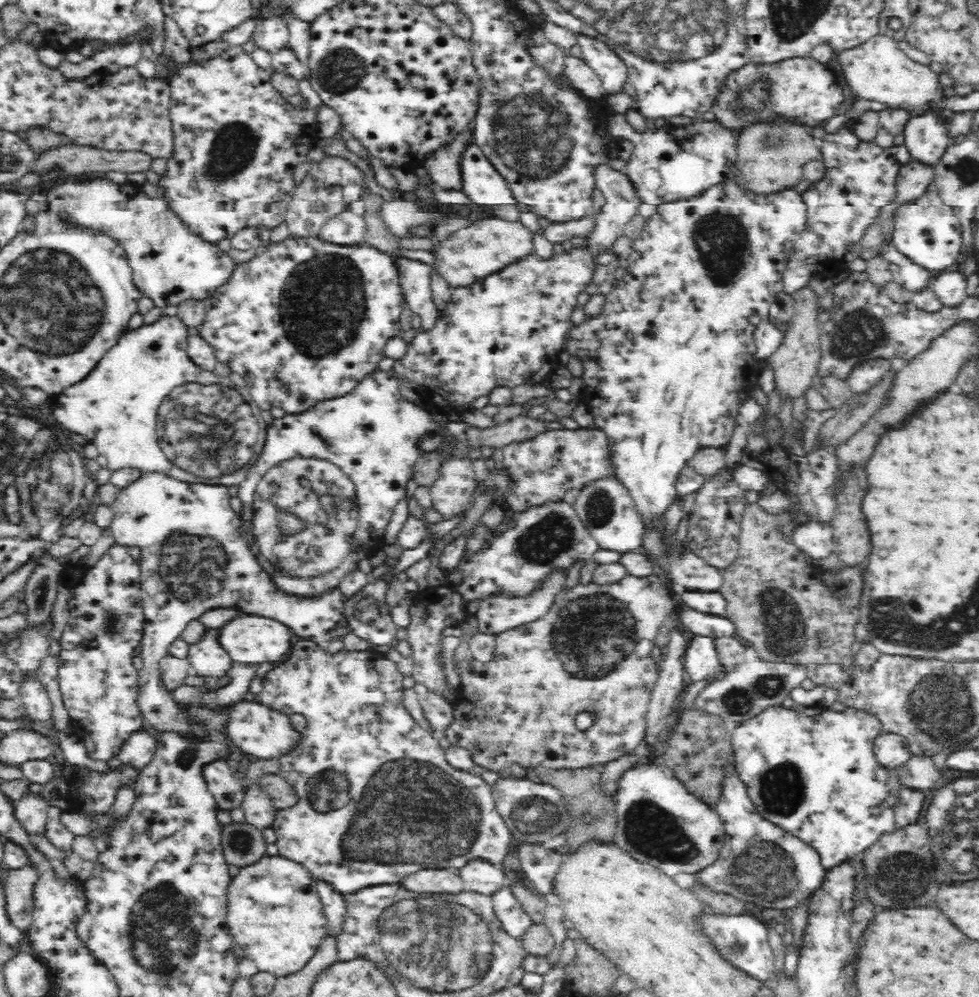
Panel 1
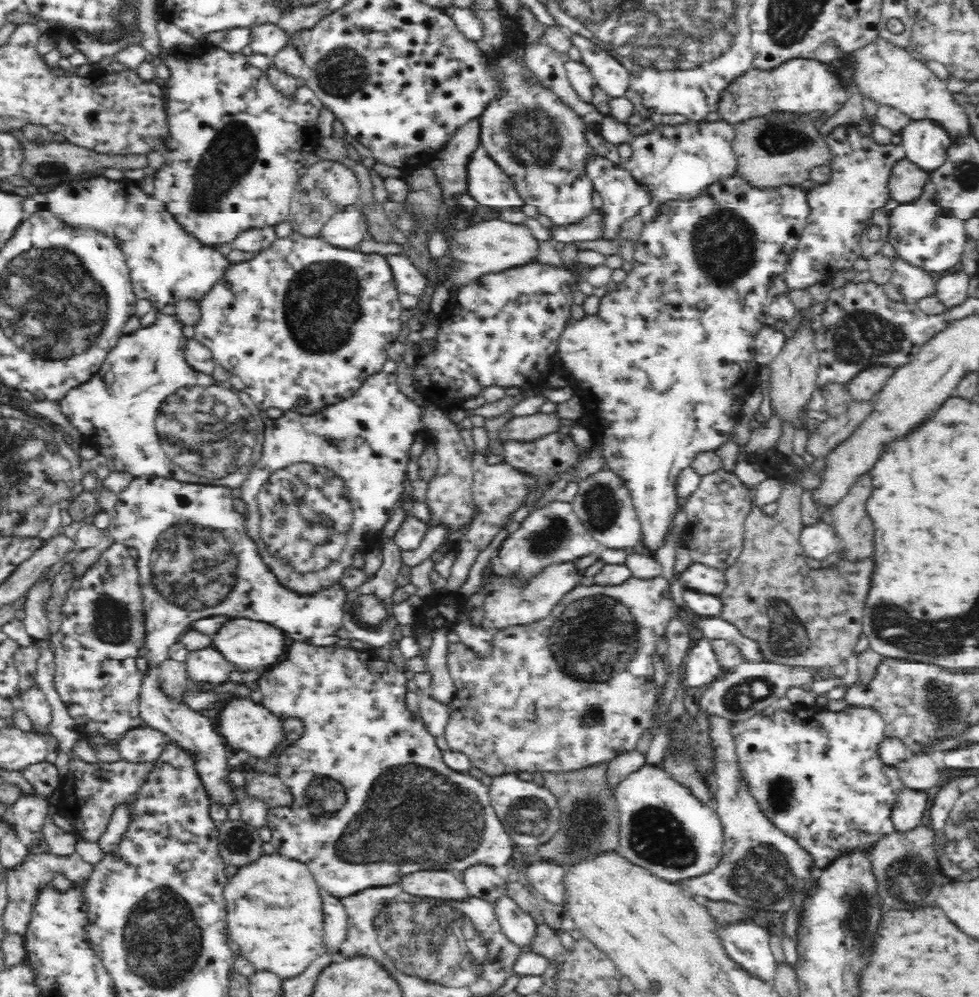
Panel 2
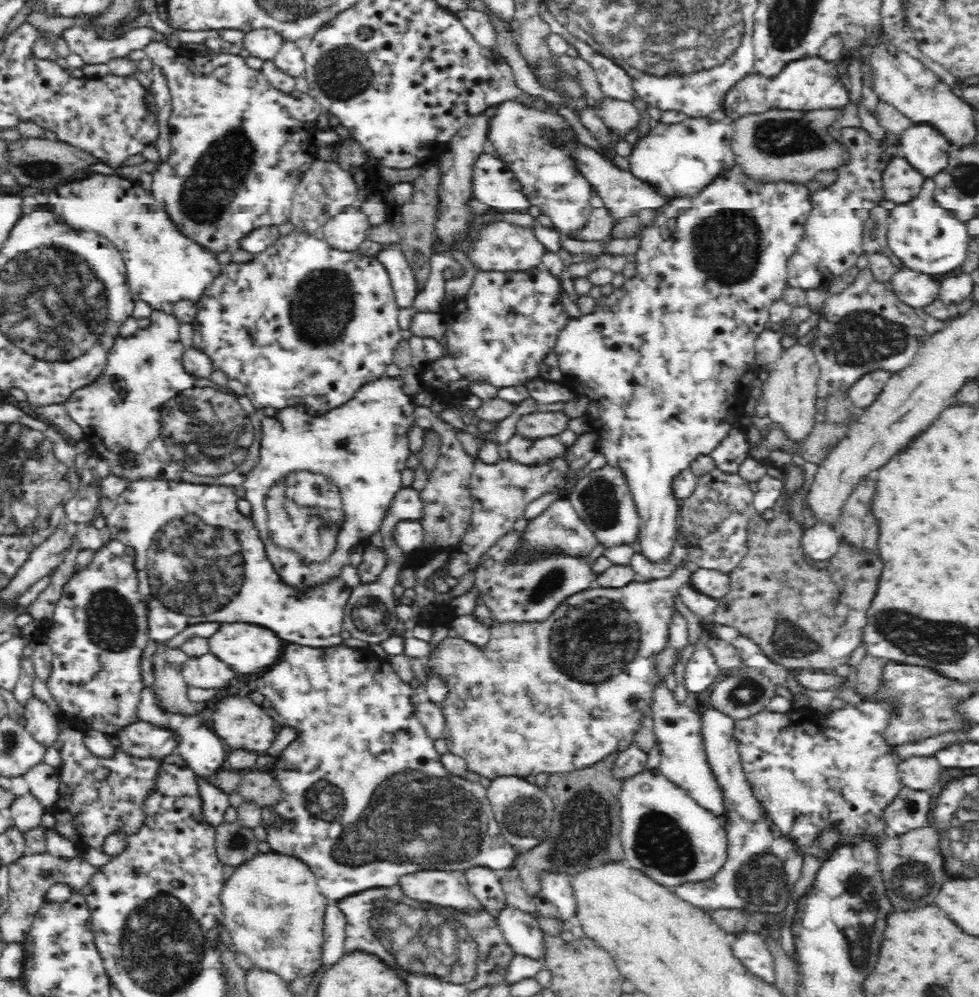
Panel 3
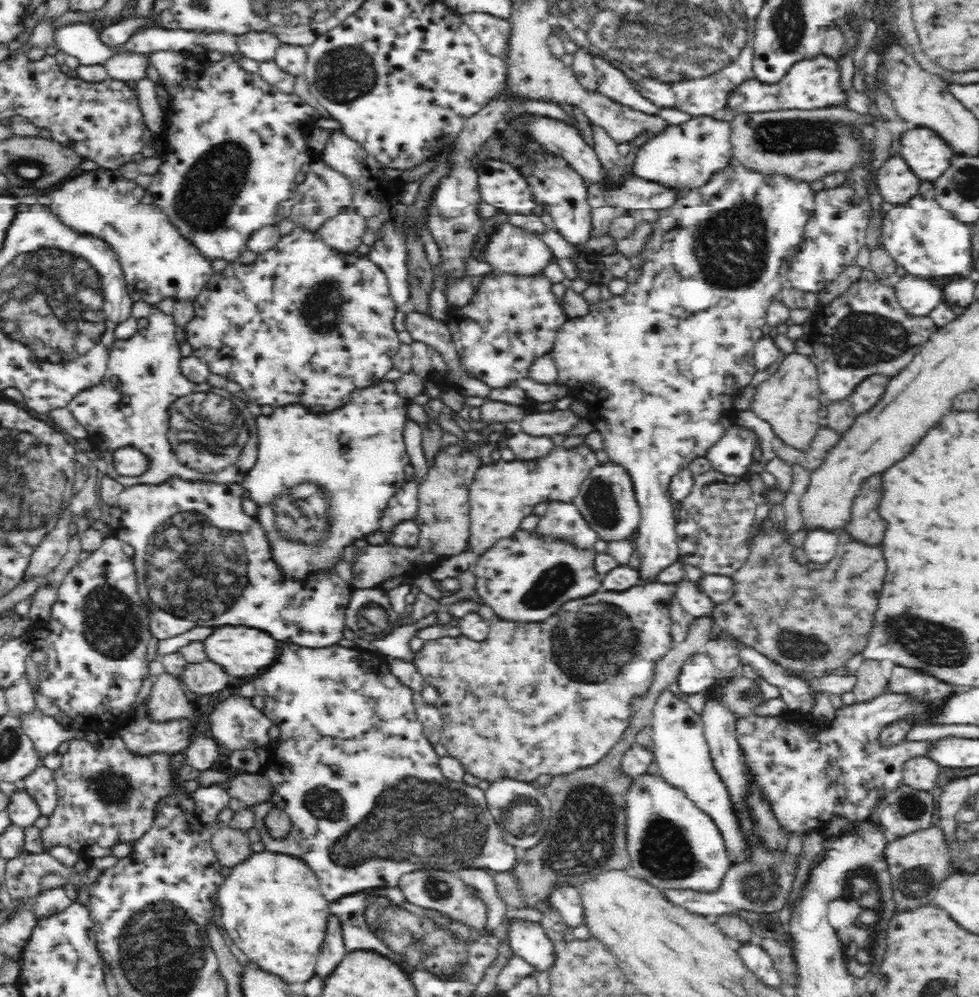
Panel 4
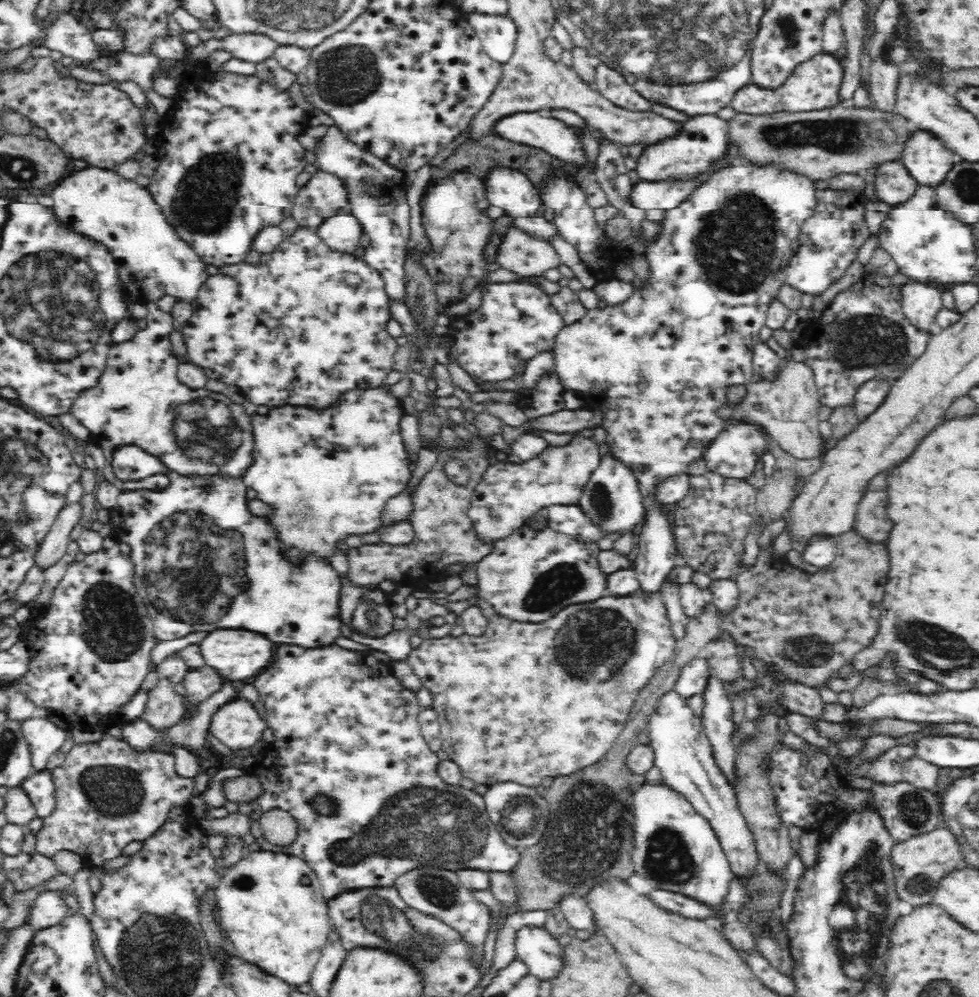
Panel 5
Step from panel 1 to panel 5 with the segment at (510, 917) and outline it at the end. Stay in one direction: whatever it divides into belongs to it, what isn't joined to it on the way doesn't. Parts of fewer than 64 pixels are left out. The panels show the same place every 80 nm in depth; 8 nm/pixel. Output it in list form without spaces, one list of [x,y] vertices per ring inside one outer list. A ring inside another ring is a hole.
[[[523,926],[515,932],[516,958],[522,959],[529,974],[539,980],[551,980],[561,967],[562,947],[544,928]]]

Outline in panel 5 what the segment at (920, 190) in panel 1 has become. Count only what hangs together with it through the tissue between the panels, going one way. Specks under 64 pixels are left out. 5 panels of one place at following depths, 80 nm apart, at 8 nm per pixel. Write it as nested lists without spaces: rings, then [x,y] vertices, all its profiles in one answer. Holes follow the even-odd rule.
[[[896,159],[878,165],[874,182],[879,201],[892,206],[910,200],[920,186],[904,164]]]

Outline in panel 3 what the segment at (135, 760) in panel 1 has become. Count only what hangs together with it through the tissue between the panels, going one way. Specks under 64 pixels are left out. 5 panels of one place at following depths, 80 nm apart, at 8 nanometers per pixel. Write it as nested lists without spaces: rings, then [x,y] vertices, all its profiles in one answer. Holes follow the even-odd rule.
[[[140,721],[126,726],[120,730],[116,738],[120,741],[120,751],[126,754],[126,756],[134,756],[136,758],[158,758],[176,752],[176,739],[170,731],[160,728],[160,726],[152,726],[147,722]]]

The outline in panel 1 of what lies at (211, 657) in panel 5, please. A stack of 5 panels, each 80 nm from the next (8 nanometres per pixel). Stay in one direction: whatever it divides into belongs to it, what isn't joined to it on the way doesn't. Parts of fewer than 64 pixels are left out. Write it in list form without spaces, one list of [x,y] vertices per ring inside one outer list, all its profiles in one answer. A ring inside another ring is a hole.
[[[246,614],[238,616],[236,620],[230,620],[220,630],[220,643],[222,647],[230,653],[234,662],[278,662],[280,664],[286,659],[286,656],[292,652],[292,638],[295,632],[292,632],[290,625],[286,626],[280,620],[258,616],[258,614]]]

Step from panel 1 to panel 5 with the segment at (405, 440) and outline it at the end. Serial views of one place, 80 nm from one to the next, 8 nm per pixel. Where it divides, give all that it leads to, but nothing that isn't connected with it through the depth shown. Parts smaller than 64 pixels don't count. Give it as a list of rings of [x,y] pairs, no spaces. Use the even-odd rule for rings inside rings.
[[[384,382],[376,388],[354,389],[352,392],[346,394],[346,400],[338,406],[338,408],[328,408],[326,412],[314,412],[310,408],[304,406],[296,406],[296,404],[288,404],[282,408],[272,408],[272,412],[268,416],[254,413],[252,417],[252,426],[254,426],[254,464],[244,472],[242,480],[244,484],[256,492],[256,498],[260,502],[264,502],[270,508],[270,514],[266,516],[266,522],[272,526],[272,530],[276,532],[278,544],[280,544],[280,556],[286,562],[292,562],[294,568],[300,568],[302,562],[306,562],[310,556],[318,558],[321,562],[328,562],[332,560],[334,552],[338,551],[338,544],[342,540],[346,540],[348,536],[356,536],[356,534],[370,534],[370,532],[377,532],[380,528],[382,511],[386,506],[386,502],[393,496],[400,494],[404,490],[405,484],[409,482],[412,477],[412,472],[408,469],[408,453],[405,449],[404,439],[401,435],[400,424],[404,417],[405,410],[402,407],[401,398],[392,394],[392,385]]]

